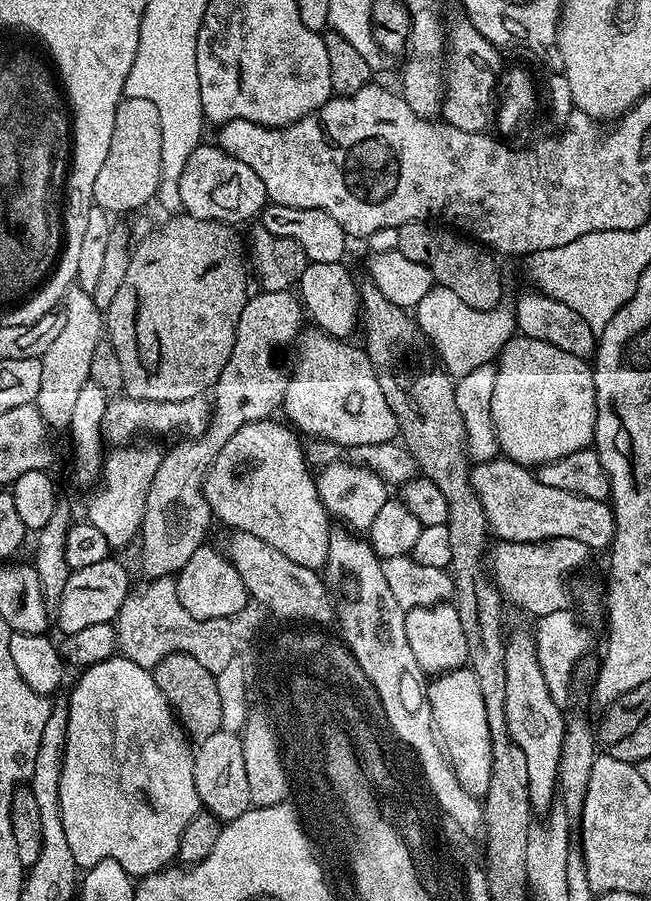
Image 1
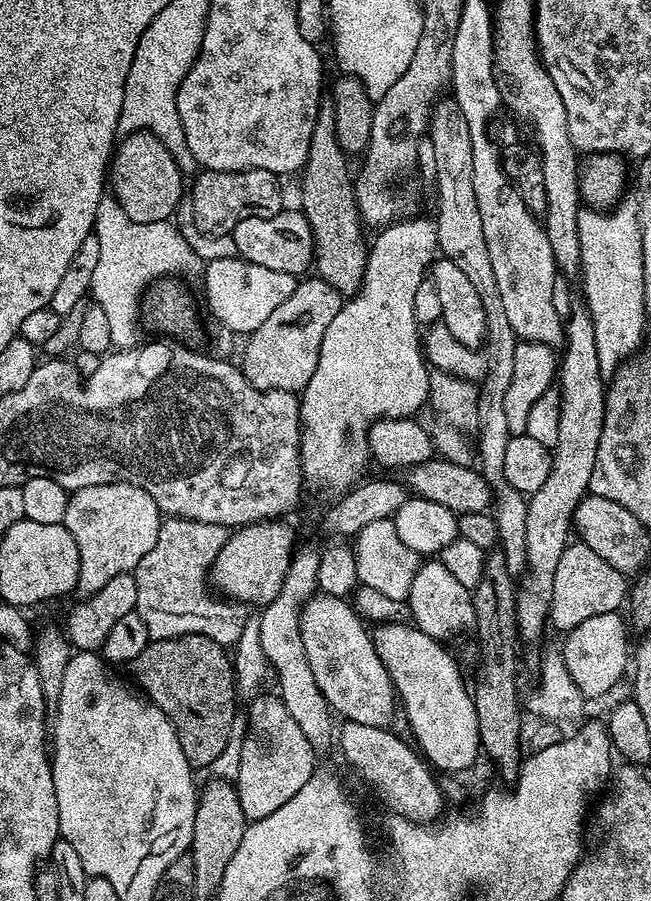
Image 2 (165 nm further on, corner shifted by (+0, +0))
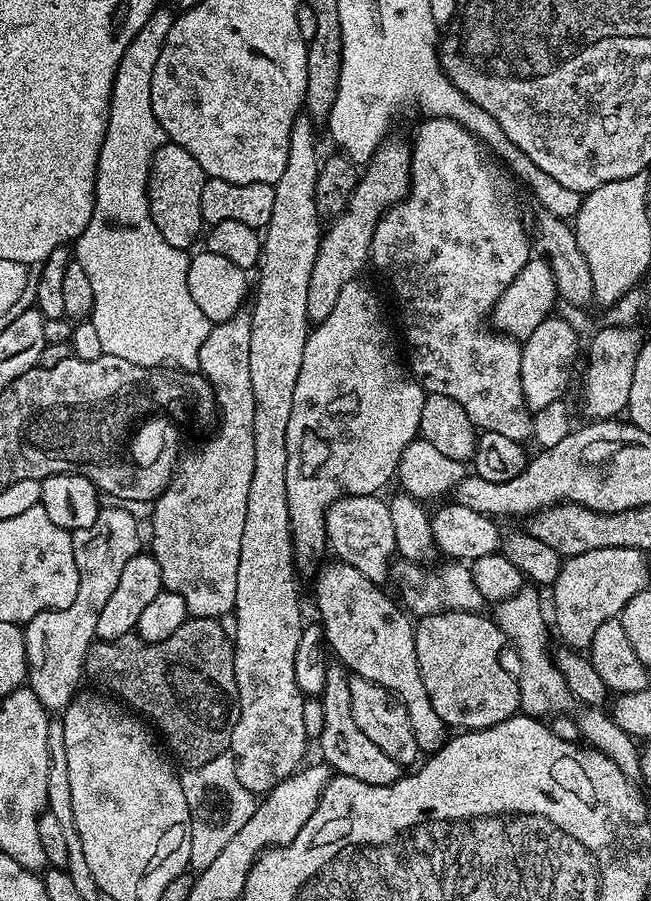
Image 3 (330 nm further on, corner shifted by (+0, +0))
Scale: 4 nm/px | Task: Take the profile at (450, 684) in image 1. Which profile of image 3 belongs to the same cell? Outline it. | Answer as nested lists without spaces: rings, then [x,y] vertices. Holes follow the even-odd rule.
[[[325,563],[314,577],[316,608],[320,611],[327,647],[336,651],[335,659],[349,673],[382,686],[403,704],[421,753],[437,752],[449,739],[450,732],[442,718],[438,718],[434,706],[430,706],[430,694],[422,686],[414,650],[414,624],[409,613],[395,599],[392,601],[381,585],[354,570],[354,566],[331,563]]]

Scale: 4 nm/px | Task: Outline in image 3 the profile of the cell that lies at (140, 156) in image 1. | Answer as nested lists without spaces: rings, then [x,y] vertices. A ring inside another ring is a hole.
[[[165,142],[154,154],[152,165],[148,167],[148,205],[154,226],[158,226],[162,238],[166,238],[170,246],[188,250],[199,236],[201,239],[205,227],[202,218],[202,186],[205,179],[202,166],[194,162],[194,154],[182,150],[182,146]]]

